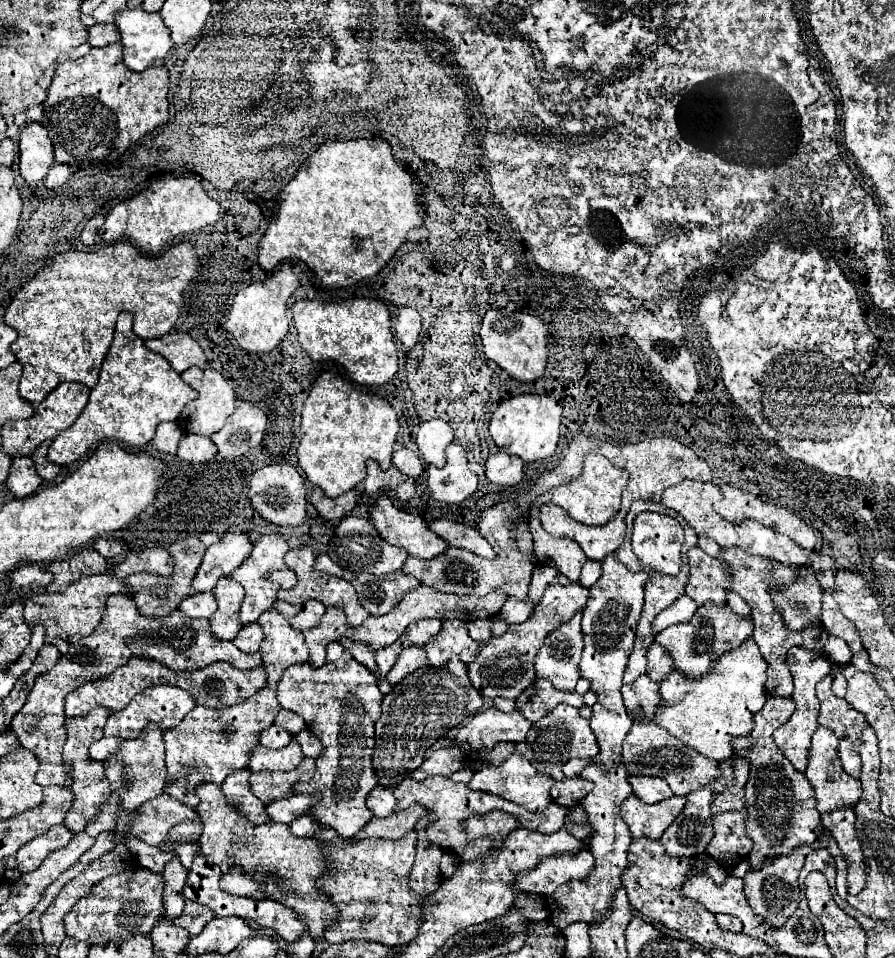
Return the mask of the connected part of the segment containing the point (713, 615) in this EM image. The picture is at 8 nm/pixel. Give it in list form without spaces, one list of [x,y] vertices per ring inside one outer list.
[[[708,602],[708,604],[696,608],[690,622],[674,624],[674,626],[662,630],[656,636],[656,642],[666,648],[666,652],[672,656],[676,668],[680,668],[686,676],[700,678],[710,668],[714,668],[720,654],[724,654],[726,650],[730,650],[734,646],[740,646],[744,640],[748,640],[752,636],[752,628],[754,628],[752,618],[734,614],[728,604],[716,606],[716,604]]]

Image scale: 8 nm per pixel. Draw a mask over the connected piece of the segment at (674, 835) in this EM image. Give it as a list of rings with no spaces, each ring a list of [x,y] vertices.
[[[736,756],[728,758],[726,762],[720,762],[720,764],[722,764],[722,776],[720,776],[718,780],[714,780],[712,784],[708,784],[708,786],[700,788],[698,792],[692,792],[692,794],[686,796],[688,802],[686,802],[686,806],[684,806],[684,812],[680,812],[680,816],[666,828],[666,832],[664,832],[662,838],[660,838],[662,846],[666,848],[666,852],[668,852],[670,856],[694,858],[694,856],[698,856],[698,854],[702,854],[702,852],[706,850],[708,840],[712,840],[712,824],[710,824],[710,822],[712,822],[712,814],[710,814],[710,804],[716,800],[718,794],[722,794],[724,790],[730,788],[732,780],[734,780],[734,772],[732,772],[732,760],[734,760],[734,758],[736,758]]]

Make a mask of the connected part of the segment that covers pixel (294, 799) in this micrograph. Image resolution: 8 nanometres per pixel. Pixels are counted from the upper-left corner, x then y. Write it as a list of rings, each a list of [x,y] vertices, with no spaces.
[[[292,794],[280,800],[274,800],[266,806],[266,814],[272,822],[290,824],[294,818],[304,816],[320,798],[316,794]]]

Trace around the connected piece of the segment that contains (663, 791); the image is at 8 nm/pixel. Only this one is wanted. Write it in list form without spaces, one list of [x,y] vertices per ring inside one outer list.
[[[628,776],[628,782],[634,790],[634,794],[644,800],[644,802],[660,802],[660,800],[666,800],[672,794],[672,790],[668,788],[668,784],[662,780],[662,778],[652,778],[652,776]]]

